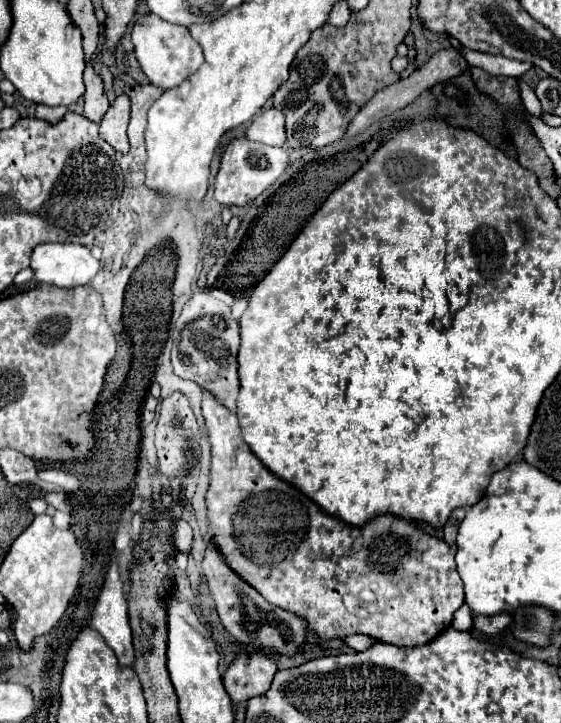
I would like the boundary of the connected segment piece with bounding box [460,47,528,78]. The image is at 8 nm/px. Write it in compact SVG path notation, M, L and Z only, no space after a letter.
M460 47L462 55L470 66L476 66L486 70L488 74L500 74L500 76L522 76L526 70L528 70L528 64L522 64L522 62L516 62L516 60L508 60L504 56L494 56L494 54L484 54L484 52L478 52L470 50L464 47Z

